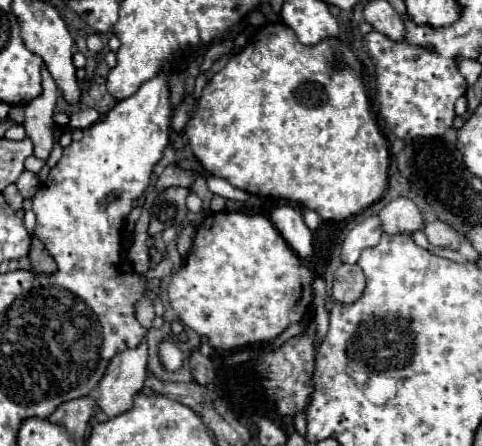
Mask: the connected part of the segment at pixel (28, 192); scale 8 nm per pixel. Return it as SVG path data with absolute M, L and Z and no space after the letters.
M24 170L22 176L16 180L16 186L18 186L22 198L32 198L34 192L38 190L40 182L38 182L38 178L36 178L32 172L26 172L26 170Z

